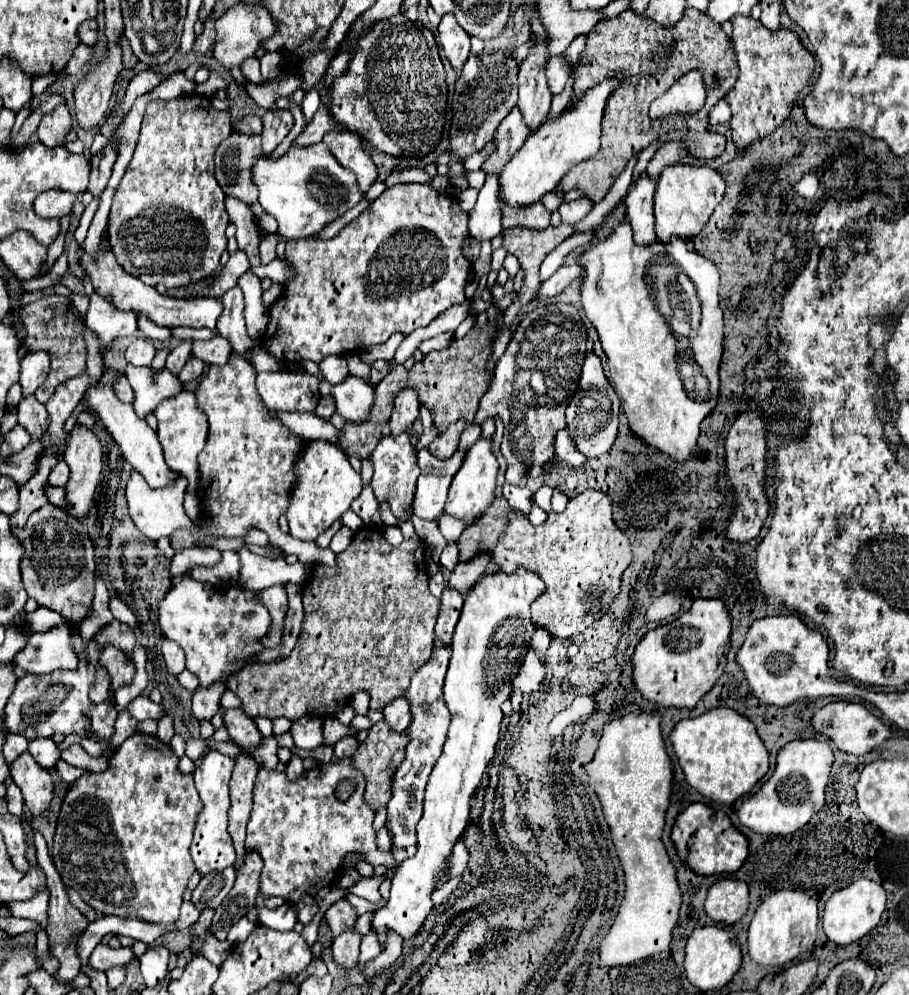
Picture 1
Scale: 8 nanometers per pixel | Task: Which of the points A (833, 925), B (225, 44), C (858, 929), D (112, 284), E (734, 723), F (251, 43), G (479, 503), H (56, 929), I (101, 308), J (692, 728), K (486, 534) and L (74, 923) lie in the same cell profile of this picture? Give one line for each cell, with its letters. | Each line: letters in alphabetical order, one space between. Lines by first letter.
A C
B F
D
E J
G
H L
I
K

